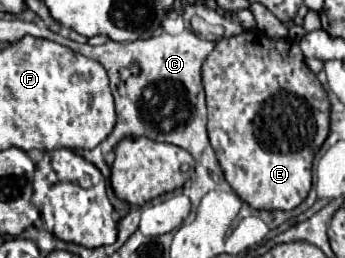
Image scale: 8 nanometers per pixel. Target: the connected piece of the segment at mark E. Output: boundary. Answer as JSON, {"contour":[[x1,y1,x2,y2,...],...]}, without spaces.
{"contour":[[245,31,237,37,229,37,229,39,221,39,217,41,213,53,207,57,207,61,203,63,203,85,205,85,205,95,207,95,207,109,209,109,209,139,211,145,217,153,219,165,223,169,223,175,227,179,227,183,233,187,233,191,239,195,239,199,247,205,251,205,253,209,265,209,265,211,291,211,295,209,309,193,311,189,311,167,313,167,313,157,319,151,319,147,323,145,323,141,329,135,329,99,327,93,323,91,319,79,315,77,315,73,309,71,309,67,303,61,303,53,299,49,299,43,293,39,271,39,265,33,259,31]]}

